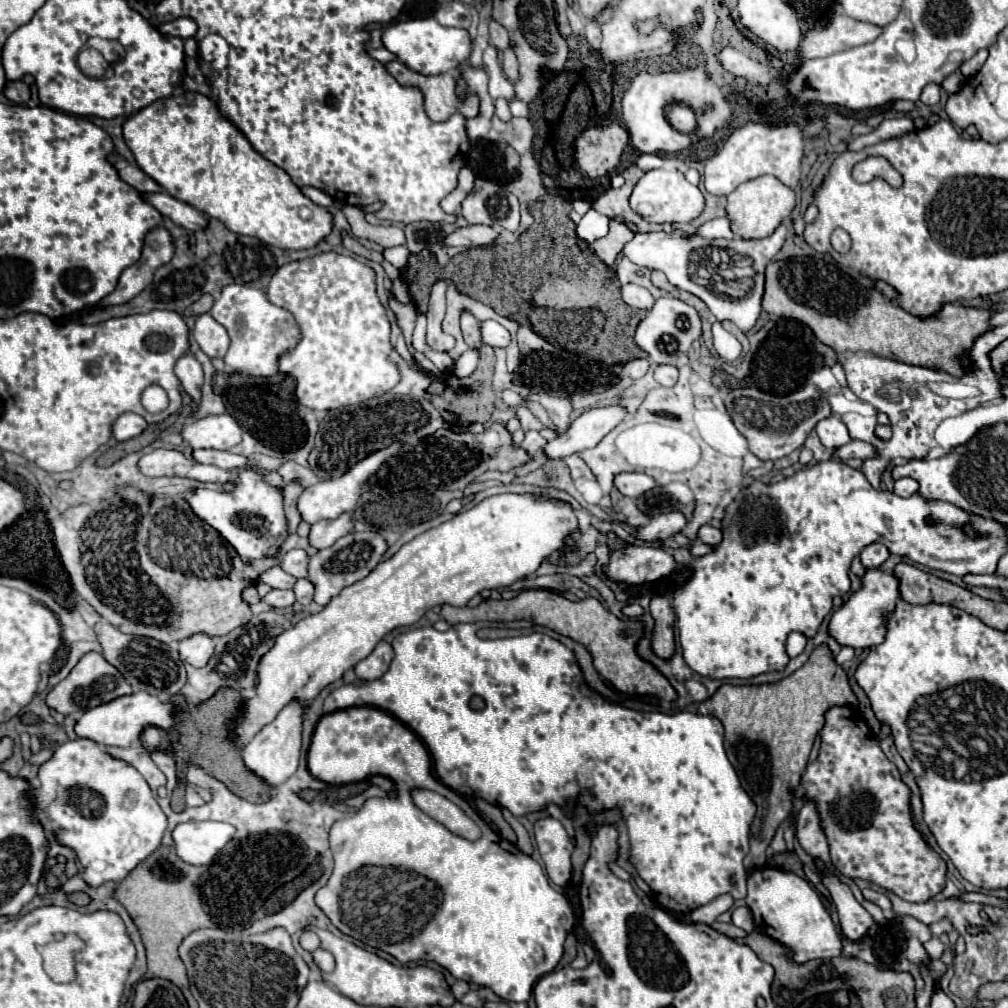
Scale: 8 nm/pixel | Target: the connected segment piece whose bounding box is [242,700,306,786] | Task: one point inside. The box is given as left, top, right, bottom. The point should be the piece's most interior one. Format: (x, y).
(273, 754)

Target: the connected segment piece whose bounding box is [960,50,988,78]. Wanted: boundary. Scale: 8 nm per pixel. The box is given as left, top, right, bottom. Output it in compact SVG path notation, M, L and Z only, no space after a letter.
M980 50L980 52L976 52L970 60L966 60L966 62L960 66L960 72L962 72L966 78L972 78L972 76L980 70L980 66L984 64L986 58L988 58L988 50Z

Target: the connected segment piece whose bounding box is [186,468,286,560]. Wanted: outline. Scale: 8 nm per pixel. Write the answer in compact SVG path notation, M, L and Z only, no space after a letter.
M246 468L240 472L238 486L232 492L216 492L208 488L198 488L192 496L186 496L188 504L196 512L198 518L206 520L212 528L220 532L224 540L228 540L242 560L268 558L280 548L286 540L286 518L282 508L282 492L274 486L268 486L254 470Z

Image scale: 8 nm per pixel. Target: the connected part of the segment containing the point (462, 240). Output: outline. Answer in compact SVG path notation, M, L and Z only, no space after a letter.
M470 224L466 228L456 228L450 236L444 238L446 246L488 246L496 240L496 232L490 226L478 226Z

